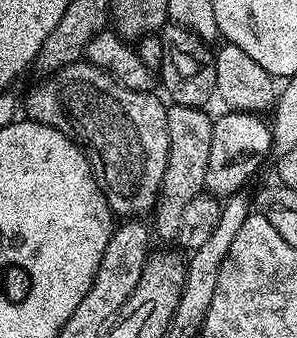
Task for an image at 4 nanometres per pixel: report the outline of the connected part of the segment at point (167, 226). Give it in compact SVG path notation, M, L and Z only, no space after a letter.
M170 104L166 108L165 114L167 115L167 139L169 140L169 154L167 155L167 171L163 171L163 179L161 180L161 192L157 195L157 203L155 206L155 214L157 213L157 229L155 225L155 233L162 237L165 241L171 243L177 241L179 235L179 227L183 227L183 211L187 211L187 203L191 203L191 199L195 199L195 195L199 195L205 189L205 180L207 179L207 158L211 156L211 131L213 130L214 118L208 117L205 114L204 108L196 109L195 107L187 107L186 105Z

